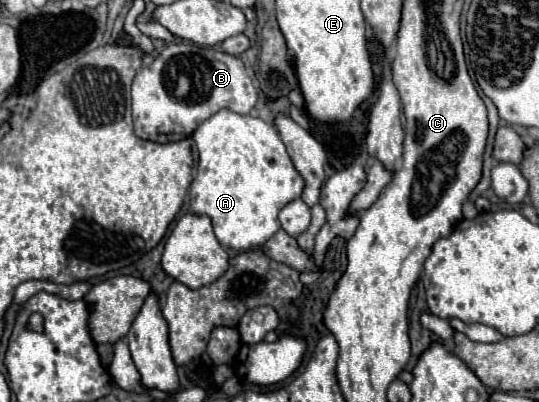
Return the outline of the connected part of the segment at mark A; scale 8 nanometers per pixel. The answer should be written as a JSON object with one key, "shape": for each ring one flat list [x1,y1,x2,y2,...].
{"shape":[[220,110,192,134,198,146,198,172,190,184,190,210,208,216,224,248,260,248,278,228,278,212,296,200,304,188,276,128,254,116]]}

